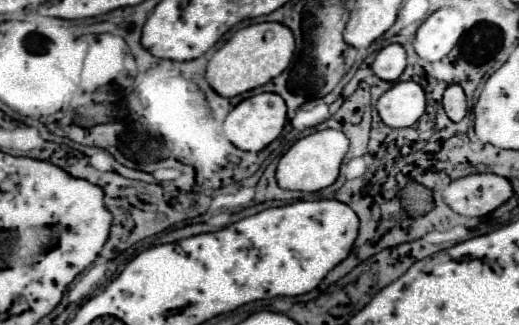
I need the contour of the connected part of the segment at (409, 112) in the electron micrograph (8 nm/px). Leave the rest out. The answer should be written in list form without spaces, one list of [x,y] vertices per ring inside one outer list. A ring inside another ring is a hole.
[[[396,82],[378,100],[378,114],[386,126],[412,126],[426,110],[424,90],[416,82]]]

